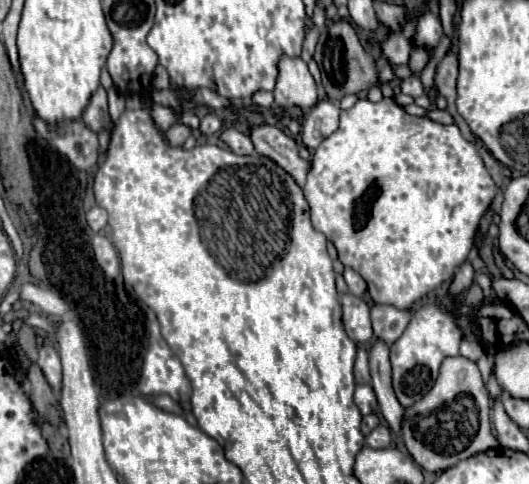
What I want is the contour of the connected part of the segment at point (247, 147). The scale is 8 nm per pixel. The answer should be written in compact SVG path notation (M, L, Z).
M224 128L220 132L220 140L224 144L228 144L228 148L234 152L234 154L254 154L254 146L248 138L248 134L242 134L234 128Z

